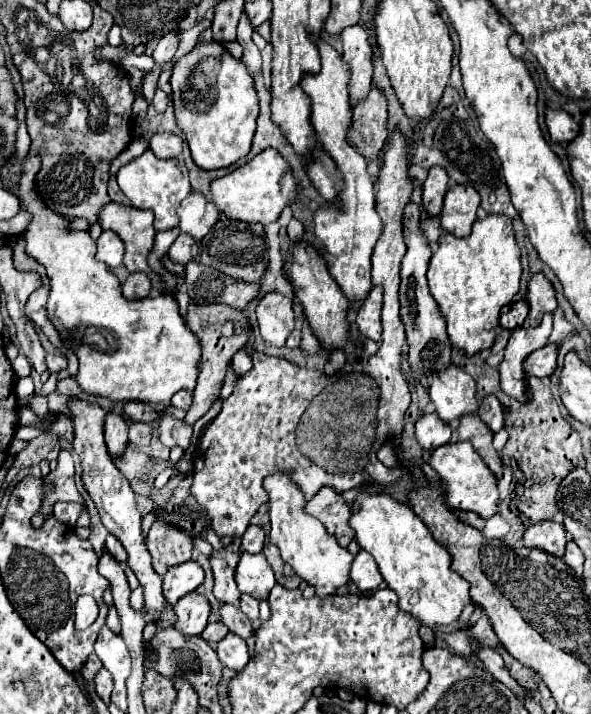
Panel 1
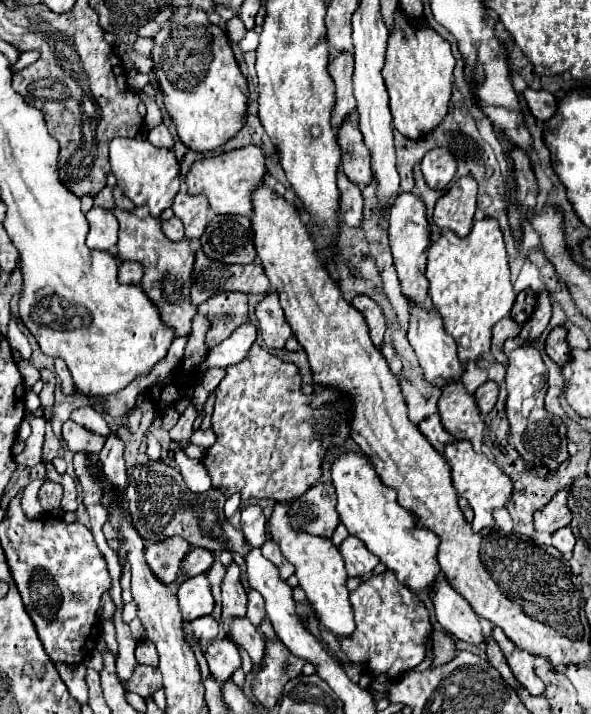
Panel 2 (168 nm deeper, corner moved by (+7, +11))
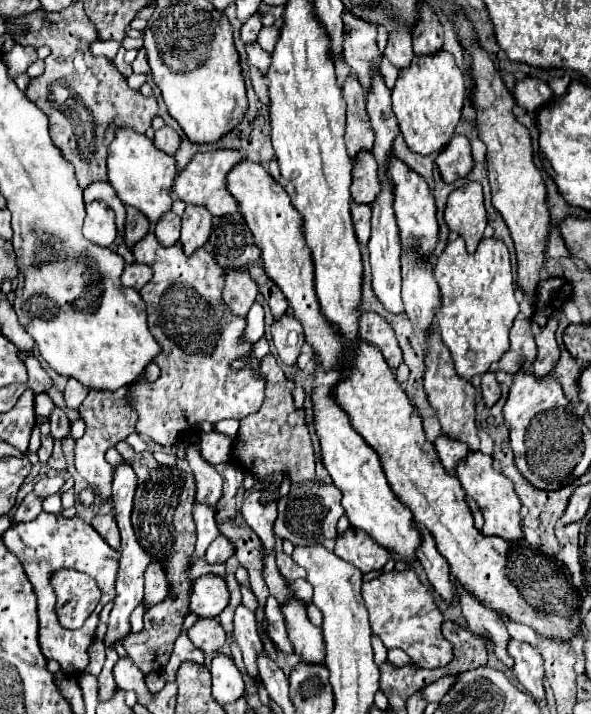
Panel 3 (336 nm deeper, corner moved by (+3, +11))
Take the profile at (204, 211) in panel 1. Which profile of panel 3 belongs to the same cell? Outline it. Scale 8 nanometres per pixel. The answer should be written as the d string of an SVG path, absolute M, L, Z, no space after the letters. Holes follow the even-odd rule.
M186 204L184 216L182 216L182 236L180 244L184 246L184 252L192 254L194 248L200 248L208 242L208 236L212 232L212 214L206 206Z

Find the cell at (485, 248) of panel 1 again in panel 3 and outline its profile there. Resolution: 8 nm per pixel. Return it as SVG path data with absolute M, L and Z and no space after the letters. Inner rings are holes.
M458 236L450 240L444 248L444 252L438 256L434 266L434 278L440 288L442 306L436 316L436 324L442 336L442 342L448 346L456 372L470 380L474 374L484 374L492 362L498 362L502 352L508 350L508 330L520 312L518 302L514 298L514 280L512 280L512 268L510 268L510 254L508 248L498 238L482 238L476 252L468 254L464 240Z

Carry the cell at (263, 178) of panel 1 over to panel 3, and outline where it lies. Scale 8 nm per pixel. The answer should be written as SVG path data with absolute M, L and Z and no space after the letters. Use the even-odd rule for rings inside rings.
M216 150L216 152L200 152L196 154L190 164L178 174L174 182L174 196L184 200L186 204L204 204L212 216L224 216L238 212L238 202L230 196L226 188L228 172L244 160L244 154L238 150Z

